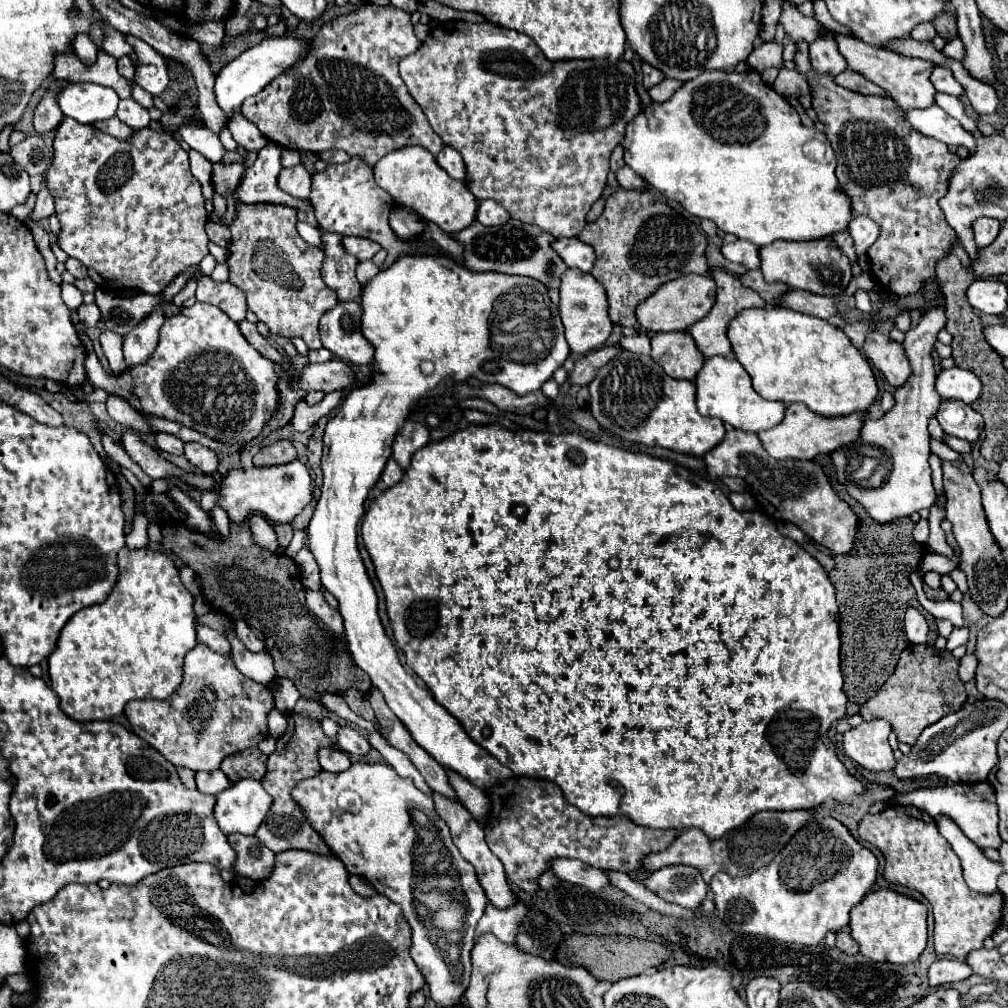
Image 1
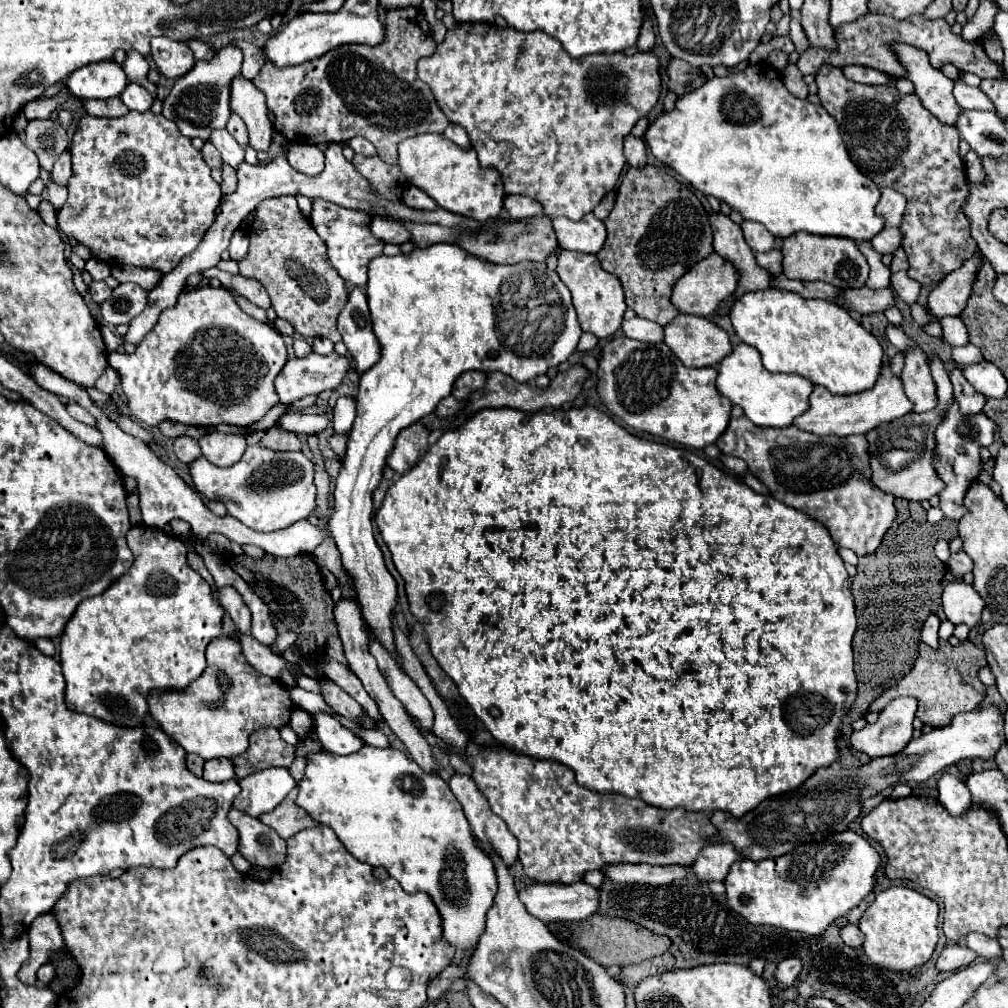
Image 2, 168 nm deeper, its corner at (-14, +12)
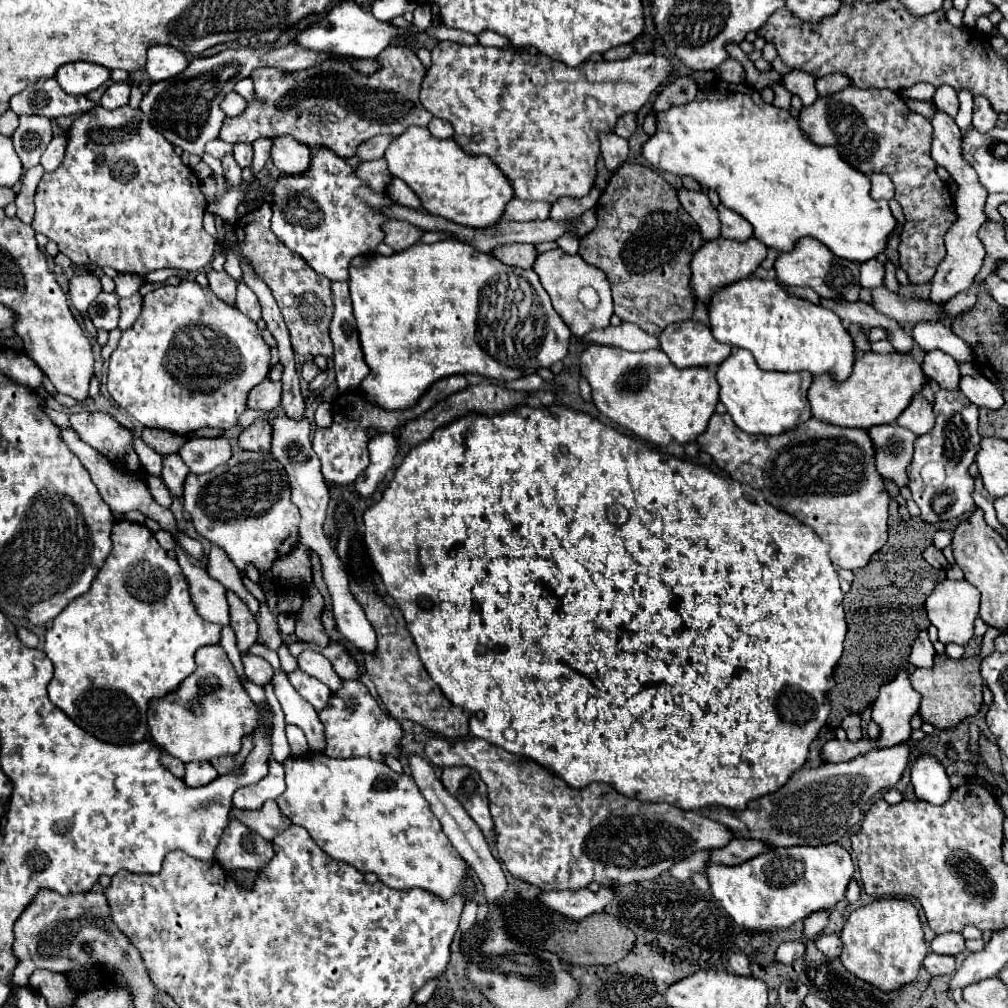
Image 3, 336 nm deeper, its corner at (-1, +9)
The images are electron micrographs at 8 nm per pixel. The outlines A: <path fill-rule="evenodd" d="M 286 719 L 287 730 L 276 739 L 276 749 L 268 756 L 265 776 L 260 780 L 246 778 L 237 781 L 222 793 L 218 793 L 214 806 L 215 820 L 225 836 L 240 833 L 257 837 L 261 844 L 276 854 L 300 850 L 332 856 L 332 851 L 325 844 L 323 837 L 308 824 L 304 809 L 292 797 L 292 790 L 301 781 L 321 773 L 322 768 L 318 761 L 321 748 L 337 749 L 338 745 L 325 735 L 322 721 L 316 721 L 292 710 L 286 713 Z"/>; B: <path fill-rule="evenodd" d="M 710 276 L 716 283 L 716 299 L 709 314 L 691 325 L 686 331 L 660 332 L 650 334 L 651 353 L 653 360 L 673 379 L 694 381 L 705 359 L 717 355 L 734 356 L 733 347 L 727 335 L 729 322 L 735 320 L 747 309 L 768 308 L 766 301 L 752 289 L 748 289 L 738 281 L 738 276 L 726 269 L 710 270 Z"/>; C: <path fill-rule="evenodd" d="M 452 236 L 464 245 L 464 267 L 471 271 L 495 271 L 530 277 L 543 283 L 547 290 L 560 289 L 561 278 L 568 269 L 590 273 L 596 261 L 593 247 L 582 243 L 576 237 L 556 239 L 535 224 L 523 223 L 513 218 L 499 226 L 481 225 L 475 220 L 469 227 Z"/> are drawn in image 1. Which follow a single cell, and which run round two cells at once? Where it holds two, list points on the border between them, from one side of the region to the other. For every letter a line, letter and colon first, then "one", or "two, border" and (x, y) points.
A: two, border (260, 779), (262, 788), (271, 798), (271, 803), (264, 819), (256, 828), (254, 835)
B: two, border (686, 331), (694, 341), (696, 348), (706, 358)
C: two, border (556, 239), (551, 245), (552, 248), (569, 268)

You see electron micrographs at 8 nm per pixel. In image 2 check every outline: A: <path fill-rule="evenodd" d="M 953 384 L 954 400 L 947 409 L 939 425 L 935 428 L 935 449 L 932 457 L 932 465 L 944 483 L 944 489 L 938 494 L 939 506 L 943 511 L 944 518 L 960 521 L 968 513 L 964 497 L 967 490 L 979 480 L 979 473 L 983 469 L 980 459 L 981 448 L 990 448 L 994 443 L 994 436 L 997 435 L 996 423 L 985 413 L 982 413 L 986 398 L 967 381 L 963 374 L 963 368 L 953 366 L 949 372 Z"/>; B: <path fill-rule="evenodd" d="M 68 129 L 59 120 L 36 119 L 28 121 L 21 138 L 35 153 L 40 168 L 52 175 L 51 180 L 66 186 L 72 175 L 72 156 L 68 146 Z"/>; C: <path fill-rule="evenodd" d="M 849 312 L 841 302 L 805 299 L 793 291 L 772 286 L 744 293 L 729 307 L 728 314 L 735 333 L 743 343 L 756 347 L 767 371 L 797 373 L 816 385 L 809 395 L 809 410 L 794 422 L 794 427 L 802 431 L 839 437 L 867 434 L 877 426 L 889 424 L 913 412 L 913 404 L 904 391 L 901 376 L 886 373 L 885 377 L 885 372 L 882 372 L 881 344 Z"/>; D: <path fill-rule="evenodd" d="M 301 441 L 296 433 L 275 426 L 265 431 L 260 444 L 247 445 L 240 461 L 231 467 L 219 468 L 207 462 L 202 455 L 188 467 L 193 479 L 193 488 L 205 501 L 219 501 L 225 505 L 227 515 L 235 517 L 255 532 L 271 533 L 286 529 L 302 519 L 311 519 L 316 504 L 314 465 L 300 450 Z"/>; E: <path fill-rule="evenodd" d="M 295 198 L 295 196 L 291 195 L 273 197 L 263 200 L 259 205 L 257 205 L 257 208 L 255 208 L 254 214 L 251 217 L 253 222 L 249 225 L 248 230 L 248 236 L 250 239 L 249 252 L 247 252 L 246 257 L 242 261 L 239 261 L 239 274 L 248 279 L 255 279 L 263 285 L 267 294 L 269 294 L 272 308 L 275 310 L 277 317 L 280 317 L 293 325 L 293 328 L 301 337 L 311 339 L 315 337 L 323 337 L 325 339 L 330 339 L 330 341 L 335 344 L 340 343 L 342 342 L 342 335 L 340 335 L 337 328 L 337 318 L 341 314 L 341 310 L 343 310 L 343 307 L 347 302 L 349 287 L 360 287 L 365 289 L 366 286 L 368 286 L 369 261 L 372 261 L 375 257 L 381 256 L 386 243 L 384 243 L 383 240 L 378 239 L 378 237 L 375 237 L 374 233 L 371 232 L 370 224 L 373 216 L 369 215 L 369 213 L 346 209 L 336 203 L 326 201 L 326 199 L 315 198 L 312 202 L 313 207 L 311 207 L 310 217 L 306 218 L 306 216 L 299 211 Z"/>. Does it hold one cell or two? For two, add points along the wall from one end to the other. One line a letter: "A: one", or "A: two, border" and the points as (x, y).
A: two, border (954, 400), (964, 414), (981, 413)
B: two, border (67, 150), (65, 149), (54, 160), (51, 172)
C: two, border (881, 371), (876, 381), (869, 388), (851, 395), (836, 395), (825, 386), (816, 385)
D: two, border (260, 444), (272, 450), (299, 450)
E: two, border (308, 218), (307, 223), (323, 241), (330, 264), (349, 286)

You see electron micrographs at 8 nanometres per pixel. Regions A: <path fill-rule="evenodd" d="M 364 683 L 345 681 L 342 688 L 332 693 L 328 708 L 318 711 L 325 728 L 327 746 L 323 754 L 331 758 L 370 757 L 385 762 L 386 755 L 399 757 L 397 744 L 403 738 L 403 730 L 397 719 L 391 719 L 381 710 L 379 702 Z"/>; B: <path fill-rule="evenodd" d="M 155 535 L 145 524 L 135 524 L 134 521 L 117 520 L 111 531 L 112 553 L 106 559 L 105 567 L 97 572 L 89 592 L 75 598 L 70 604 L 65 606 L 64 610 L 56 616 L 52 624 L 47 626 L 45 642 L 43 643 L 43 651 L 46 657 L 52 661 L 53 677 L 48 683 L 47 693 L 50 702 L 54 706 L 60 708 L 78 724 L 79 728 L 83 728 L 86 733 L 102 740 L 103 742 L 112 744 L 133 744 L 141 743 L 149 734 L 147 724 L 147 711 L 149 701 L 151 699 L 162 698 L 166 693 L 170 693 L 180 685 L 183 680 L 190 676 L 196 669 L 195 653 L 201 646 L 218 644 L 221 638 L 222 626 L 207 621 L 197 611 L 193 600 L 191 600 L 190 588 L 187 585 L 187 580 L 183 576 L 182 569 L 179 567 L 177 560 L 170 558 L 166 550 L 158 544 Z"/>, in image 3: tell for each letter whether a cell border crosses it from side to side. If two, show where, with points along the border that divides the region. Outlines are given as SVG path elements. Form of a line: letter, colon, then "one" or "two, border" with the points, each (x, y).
A: one
B: one

